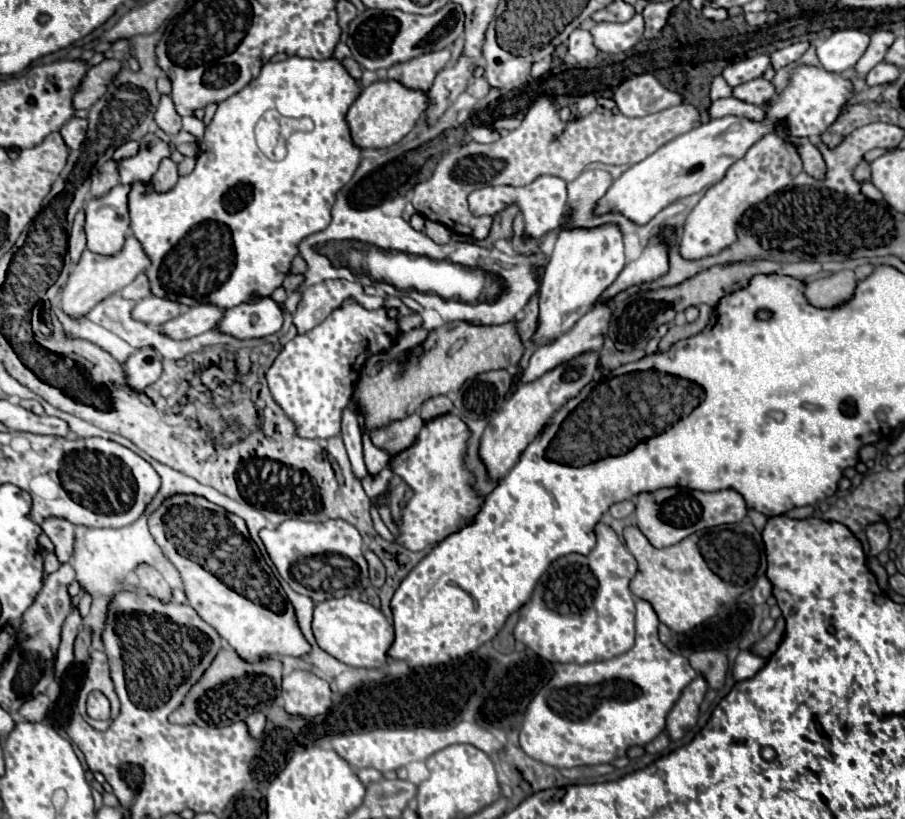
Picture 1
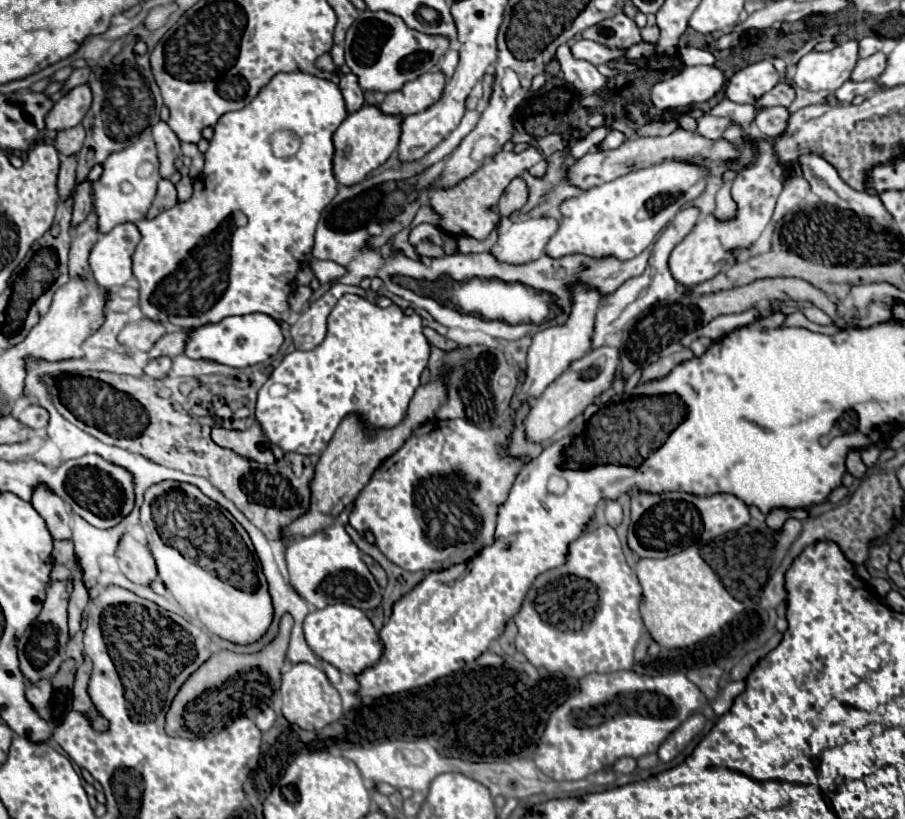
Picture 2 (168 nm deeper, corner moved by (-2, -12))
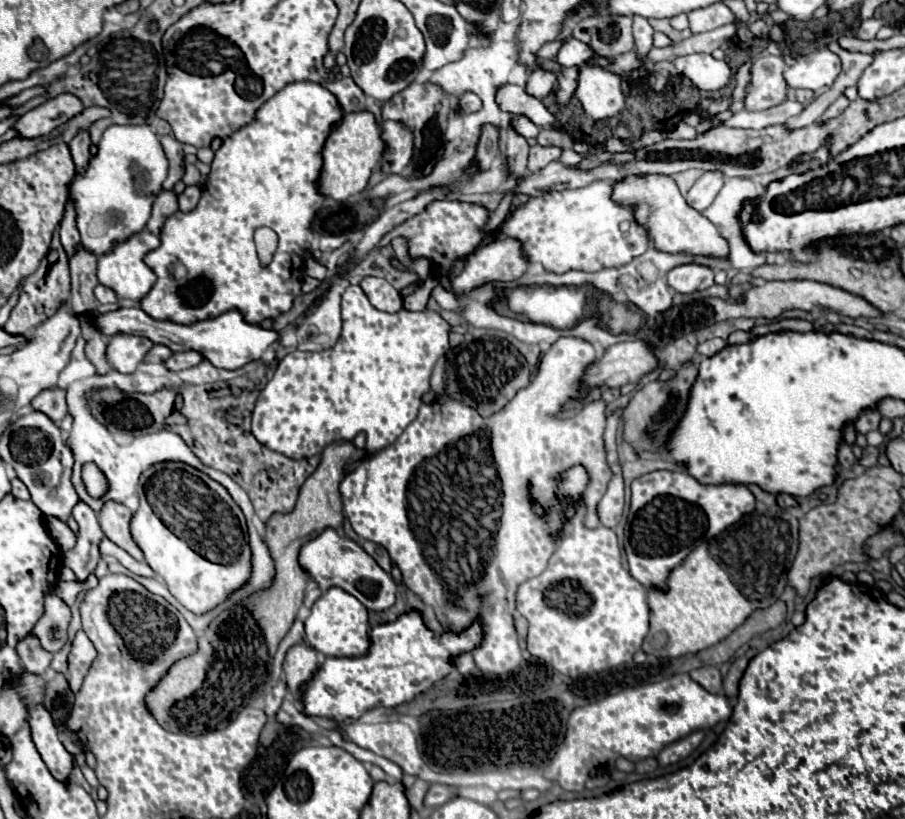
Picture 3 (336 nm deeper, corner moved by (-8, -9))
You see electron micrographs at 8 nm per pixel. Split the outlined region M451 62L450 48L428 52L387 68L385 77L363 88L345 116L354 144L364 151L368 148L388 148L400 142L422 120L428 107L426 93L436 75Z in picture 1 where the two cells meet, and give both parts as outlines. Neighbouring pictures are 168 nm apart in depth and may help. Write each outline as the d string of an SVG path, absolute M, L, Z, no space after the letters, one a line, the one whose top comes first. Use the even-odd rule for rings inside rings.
M450 48L428 52L428 54L422 54L422 56L413 58L413 60L403 64L395 64L395 66L387 68L385 78L400 82L410 90L420 90L428 93L436 75L451 62Z
M385 77L363 88L358 98L350 105L345 120L354 144L363 151L388 148L400 142L419 123L428 107L426 93L410 90L394 80Z

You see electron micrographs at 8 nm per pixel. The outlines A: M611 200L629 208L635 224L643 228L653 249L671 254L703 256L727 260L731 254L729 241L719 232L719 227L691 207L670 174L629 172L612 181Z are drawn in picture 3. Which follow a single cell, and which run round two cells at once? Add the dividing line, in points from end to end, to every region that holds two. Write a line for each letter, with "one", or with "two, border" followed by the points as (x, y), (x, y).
A: one

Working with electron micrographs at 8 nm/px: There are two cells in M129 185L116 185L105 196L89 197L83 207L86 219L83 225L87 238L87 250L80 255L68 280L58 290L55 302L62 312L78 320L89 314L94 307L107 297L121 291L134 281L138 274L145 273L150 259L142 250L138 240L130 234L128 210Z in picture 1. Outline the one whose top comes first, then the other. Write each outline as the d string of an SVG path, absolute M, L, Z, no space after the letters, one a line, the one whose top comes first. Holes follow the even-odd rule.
M119 184L111 188L105 196L87 199L87 203L83 207L86 215L83 227L87 238L87 250L104 257L114 256L123 250L126 237L130 235L131 223L127 199L130 190L129 185Z
M133 235L126 237L123 250L114 256L99 256L90 250L84 250L80 255L78 264L74 266L72 274L68 276L68 280L58 290L58 297L55 302L62 312L68 314L70 318L78 320L82 316L89 314L94 307L107 297L113 294L121 293L121 291L134 281L138 274L145 273L146 268L150 266L150 259L142 250L141 244Z

